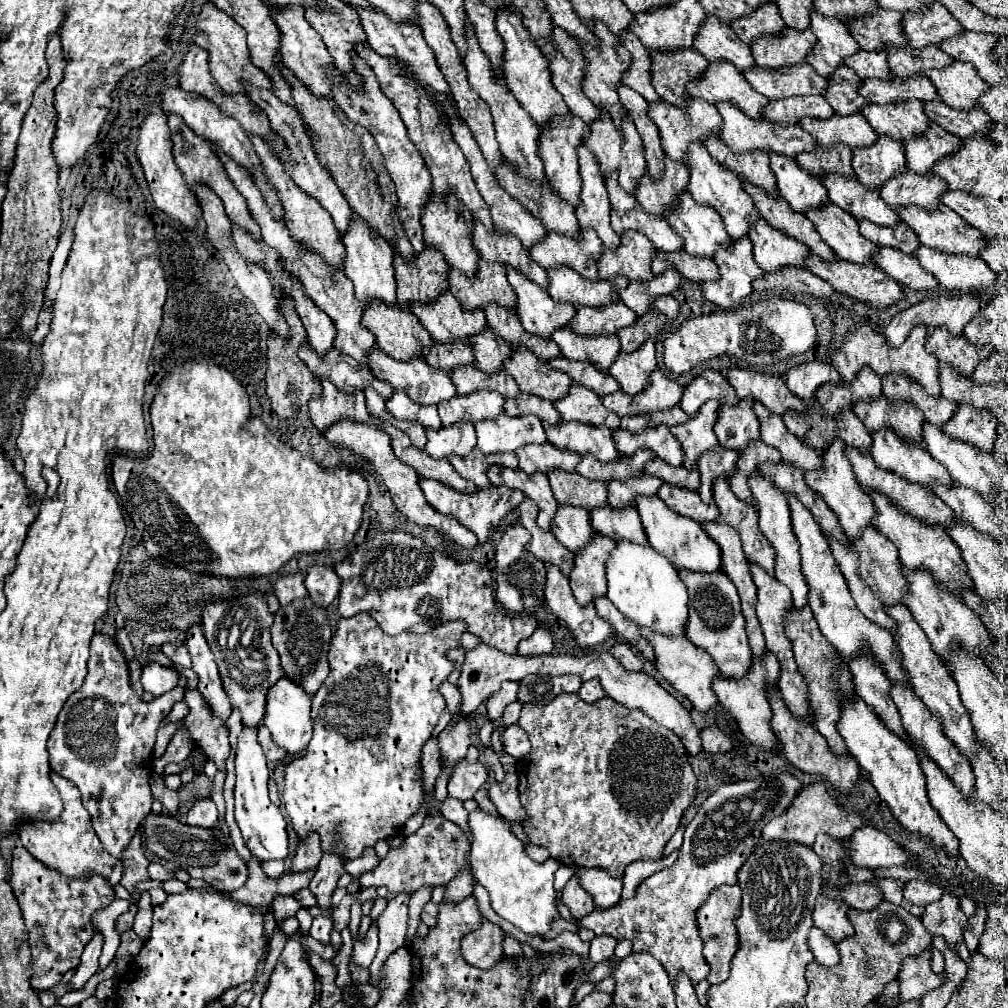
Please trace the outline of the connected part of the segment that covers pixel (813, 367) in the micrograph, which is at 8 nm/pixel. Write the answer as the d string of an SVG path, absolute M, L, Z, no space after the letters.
M825 362L801 364L801 366L795 366L787 372L785 384L795 396L799 396L801 400L811 402L817 388L831 382L829 372L831 372L831 366L825 364Z

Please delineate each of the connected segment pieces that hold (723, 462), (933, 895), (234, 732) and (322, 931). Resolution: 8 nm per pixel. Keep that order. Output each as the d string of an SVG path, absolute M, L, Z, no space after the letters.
M719 448L715 452L707 452L701 456L697 470L701 472L701 488L699 488L699 496L703 502L709 502L713 492L713 480L717 480L719 476L731 480L731 472L735 472L735 462L739 460L739 454L727 448Z
M911 880L903 888L903 900L917 906L927 906L943 896L943 890L927 880Z
M233 710L231 718L227 720L227 730L229 730L229 740L231 740L231 746L237 748L237 738L239 738L239 732L243 730L243 722L241 722L241 714L237 710Z
M321 914L319 918L313 918L313 924L311 924L311 930L309 934L323 942L323 944L329 944L329 932L333 928L333 920L331 920L331 914Z

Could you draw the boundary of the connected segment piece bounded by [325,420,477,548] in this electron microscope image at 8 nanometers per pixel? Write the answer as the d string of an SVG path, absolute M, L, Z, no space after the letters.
M341 420L335 426L331 426L325 436L327 436L327 440L331 444L341 446L341 448L349 448L355 454L361 454L365 460L369 460L375 466L375 470L383 476L383 482L385 482L387 490L391 492L391 498L393 498L397 510L401 514L405 514L411 522L415 522L419 526L435 528L437 532L441 532L443 536L447 536L455 544L459 544L461 548L473 548L477 544L477 536L471 530L467 530L465 526L461 526L459 520L455 520L453 516L447 516L447 514L439 514L439 512L435 512L435 508L429 506L429 502L423 496L423 490L419 488L419 476L417 476L417 472L411 470L407 464L401 464L395 458L393 448L391 448L391 438L381 428L369 428L367 424L357 424L357 422L351 422L351 420Z

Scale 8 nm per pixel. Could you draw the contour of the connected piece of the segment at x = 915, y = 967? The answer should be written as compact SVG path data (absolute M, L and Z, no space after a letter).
M925 948L919 956L903 960L903 968L897 974L899 1002L921 1000L927 992L939 988L945 982L945 972L931 970L931 948Z

